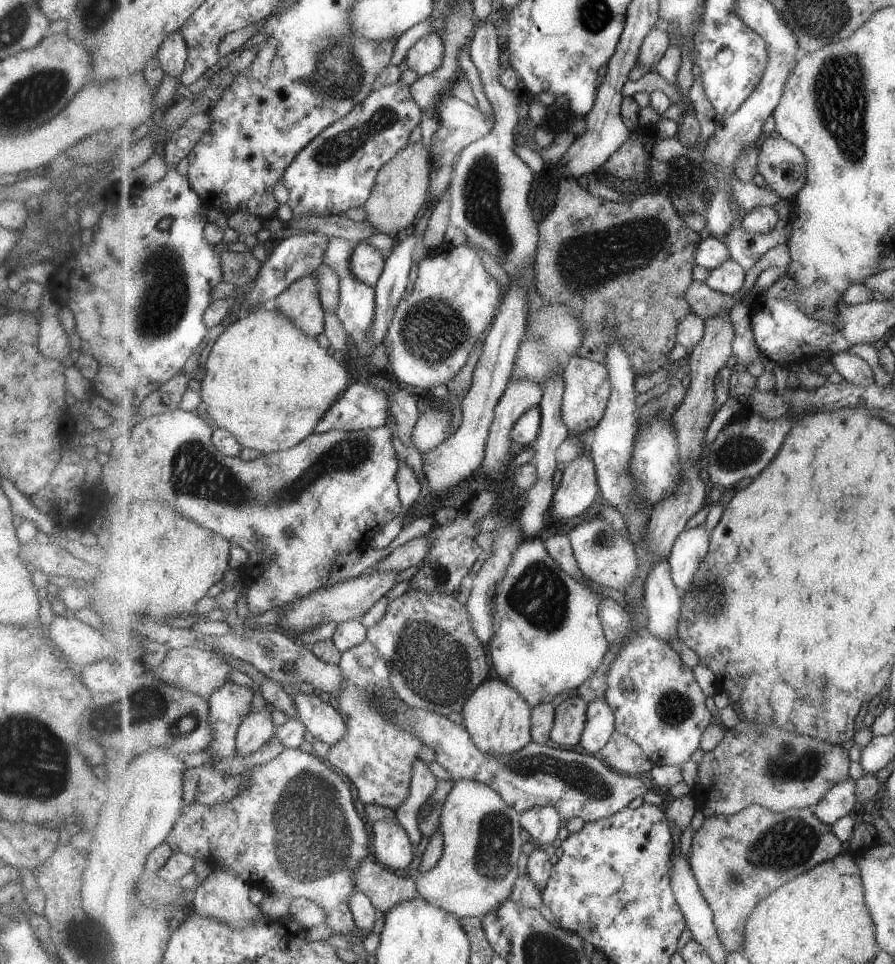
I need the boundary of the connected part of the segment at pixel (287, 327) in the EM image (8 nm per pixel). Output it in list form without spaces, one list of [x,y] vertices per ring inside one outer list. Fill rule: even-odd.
[[[273,303],[227,326],[211,346],[204,366],[199,395],[206,404],[206,417],[215,427],[232,432],[245,448],[265,455],[289,450],[313,434],[325,414],[350,387],[353,374],[344,363],[333,358],[331,349],[325,350],[317,338],[297,326]]]

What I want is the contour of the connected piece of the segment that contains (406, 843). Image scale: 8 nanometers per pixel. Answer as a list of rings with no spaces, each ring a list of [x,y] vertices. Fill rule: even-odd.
[[[397,818],[377,820],[372,829],[376,860],[398,874],[407,871],[415,856],[414,846]]]

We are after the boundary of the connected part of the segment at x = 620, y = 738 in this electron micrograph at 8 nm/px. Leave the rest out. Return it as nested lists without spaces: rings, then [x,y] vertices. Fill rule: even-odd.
[[[617,731],[600,754],[605,764],[625,776],[651,772],[655,765],[637,742]]]

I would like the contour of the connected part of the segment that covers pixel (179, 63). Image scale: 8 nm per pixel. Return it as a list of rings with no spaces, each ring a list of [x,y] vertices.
[[[180,29],[173,32],[169,38],[165,38],[156,58],[159,58],[165,74],[177,78],[180,82],[181,75],[188,65],[189,51],[188,42]]]

